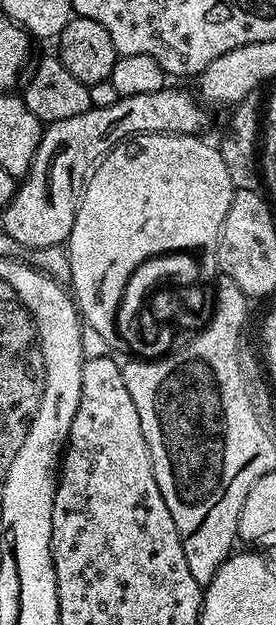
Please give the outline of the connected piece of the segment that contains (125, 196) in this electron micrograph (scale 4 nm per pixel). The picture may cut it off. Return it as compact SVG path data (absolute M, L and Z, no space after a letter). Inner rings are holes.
M198 134L194 135L136 135L130 139L124 139L116 147L112 147L98 163L95 164L85 186L82 195L79 196L79 208L77 217L73 221L73 230L69 233L65 250L71 278L69 280L70 290L73 292L75 306L79 308L82 322L86 326L97 329L101 337L105 337L108 348L115 349L120 346L121 340L117 330L117 316L119 314L119 303L123 299L123 294L127 288L127 282L131 276L138 271L139 266L147 259L154 259L157 255L166 255L168 253L187 253L191 247L207 247L218 244L221 225L225 221L225 213L229 213L231 199L236 190L229 181L229 169L225 169L225 161L221 157L218 146L214 142L206 143L205 140L199 139Z

